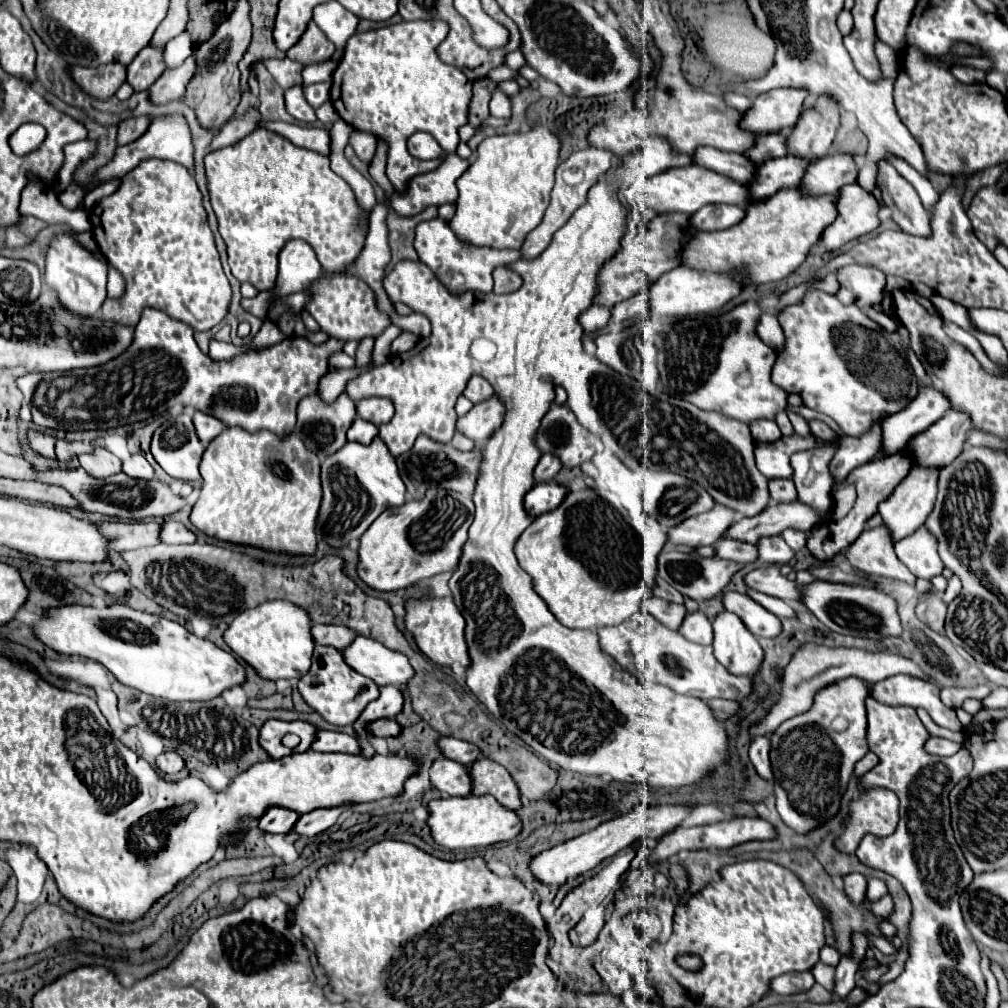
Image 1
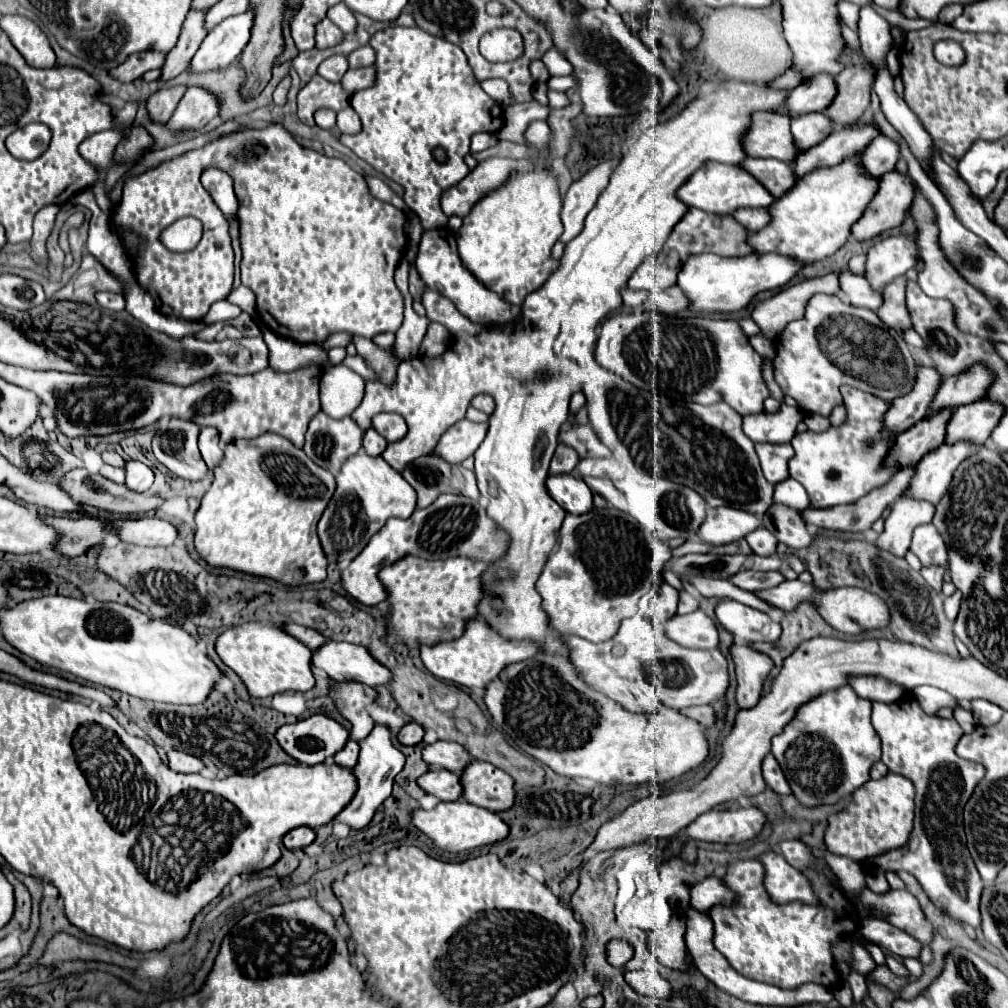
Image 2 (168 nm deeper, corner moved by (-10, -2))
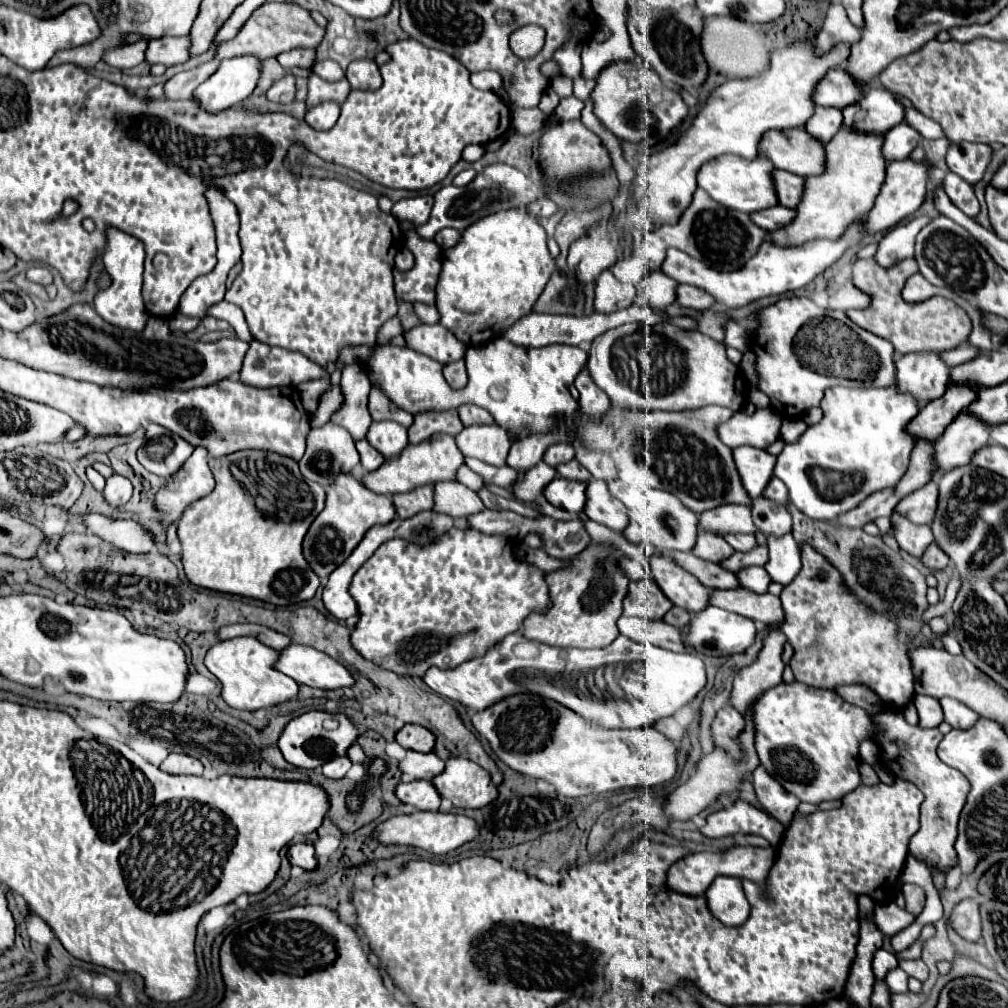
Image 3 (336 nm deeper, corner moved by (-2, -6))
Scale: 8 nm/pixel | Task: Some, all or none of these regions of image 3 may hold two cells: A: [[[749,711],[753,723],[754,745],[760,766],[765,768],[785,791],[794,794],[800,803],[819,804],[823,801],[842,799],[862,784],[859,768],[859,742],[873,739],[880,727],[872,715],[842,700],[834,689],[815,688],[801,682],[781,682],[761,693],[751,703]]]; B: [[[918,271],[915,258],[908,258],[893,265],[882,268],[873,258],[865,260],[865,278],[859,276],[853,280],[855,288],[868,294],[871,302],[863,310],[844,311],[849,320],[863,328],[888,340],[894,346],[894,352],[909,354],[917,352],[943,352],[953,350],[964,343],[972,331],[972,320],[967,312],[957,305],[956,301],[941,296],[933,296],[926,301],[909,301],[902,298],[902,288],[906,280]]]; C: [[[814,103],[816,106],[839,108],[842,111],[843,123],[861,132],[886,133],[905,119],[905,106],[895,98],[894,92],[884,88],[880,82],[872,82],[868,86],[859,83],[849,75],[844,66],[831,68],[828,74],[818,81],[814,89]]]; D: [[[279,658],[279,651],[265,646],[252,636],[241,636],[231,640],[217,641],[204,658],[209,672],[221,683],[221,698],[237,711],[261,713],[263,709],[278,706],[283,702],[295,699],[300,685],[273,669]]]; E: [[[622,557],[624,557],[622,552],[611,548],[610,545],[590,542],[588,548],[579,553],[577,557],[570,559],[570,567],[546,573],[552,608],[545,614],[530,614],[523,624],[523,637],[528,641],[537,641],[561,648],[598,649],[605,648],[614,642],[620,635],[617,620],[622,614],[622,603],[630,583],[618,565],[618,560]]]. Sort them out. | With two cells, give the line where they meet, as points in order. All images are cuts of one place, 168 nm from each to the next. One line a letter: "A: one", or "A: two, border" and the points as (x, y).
A: one
B: one
C: two, border (867, 86), (858, 100), (841, 110)
D: one
E: one

